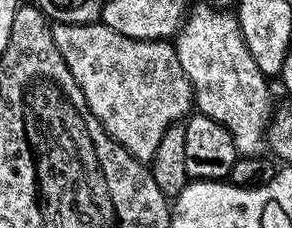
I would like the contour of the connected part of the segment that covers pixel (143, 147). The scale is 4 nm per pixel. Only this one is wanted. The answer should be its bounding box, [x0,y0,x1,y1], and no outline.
[53,22,195,163]

